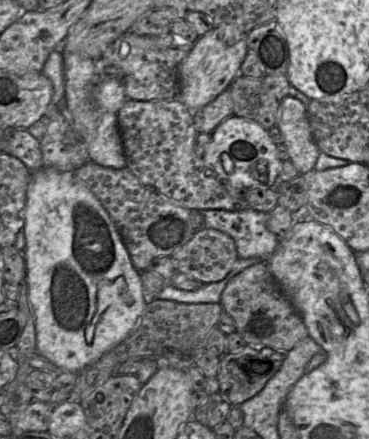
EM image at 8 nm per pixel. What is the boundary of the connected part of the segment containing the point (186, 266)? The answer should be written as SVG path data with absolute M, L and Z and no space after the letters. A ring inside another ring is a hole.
M202 228L170 258L176 271L202 284L219 282L238 259L234 240L226 233Z

